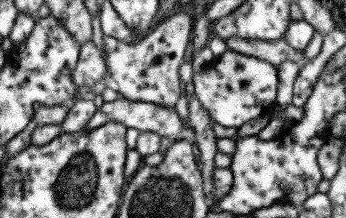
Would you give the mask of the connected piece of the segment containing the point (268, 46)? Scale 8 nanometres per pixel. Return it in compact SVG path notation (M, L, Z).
M234 37L227 39L225 46L227 46L227 50L243 55L250 55L254 58L265 60L275 66L285 60L295 63L301 63L303 61L303 52L293 50L284 40L259 41Z

